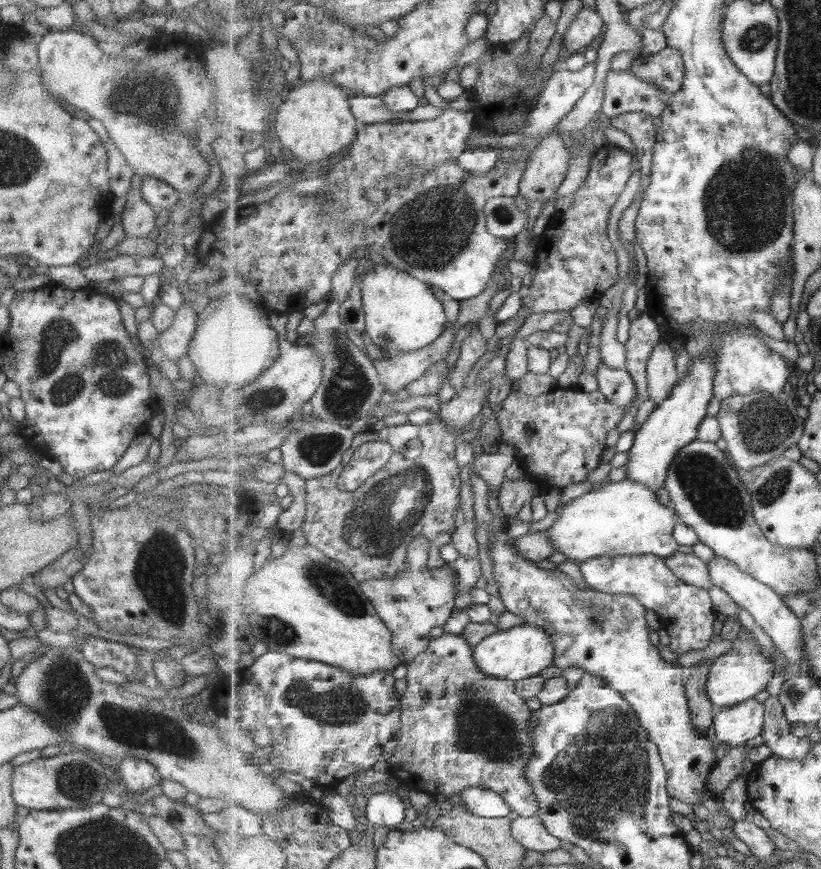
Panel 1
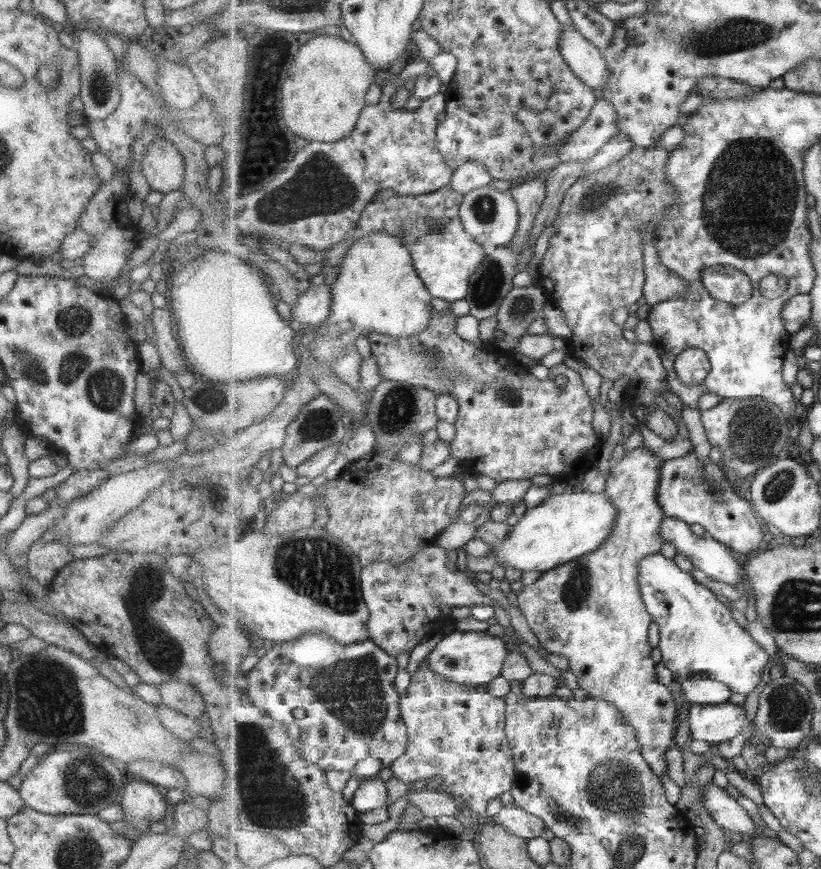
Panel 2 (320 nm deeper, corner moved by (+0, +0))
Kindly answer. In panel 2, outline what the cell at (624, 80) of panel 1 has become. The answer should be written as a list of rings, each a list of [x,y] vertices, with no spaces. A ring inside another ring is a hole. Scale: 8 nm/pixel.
[[[574,25],[563,26],[561,34],[561,52],[574,74],[582,79],[591,89],[603,91],[609,73],[607,61],[603,59],[602,50],[593,46]]]

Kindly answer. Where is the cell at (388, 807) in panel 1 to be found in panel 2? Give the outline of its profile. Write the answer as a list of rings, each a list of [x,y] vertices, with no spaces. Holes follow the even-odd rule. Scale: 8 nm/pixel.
[[[377,777],[359,779],[360,785],[351,798],[352,805],[360,812],[381,810],[388,806],[388,787]]]

